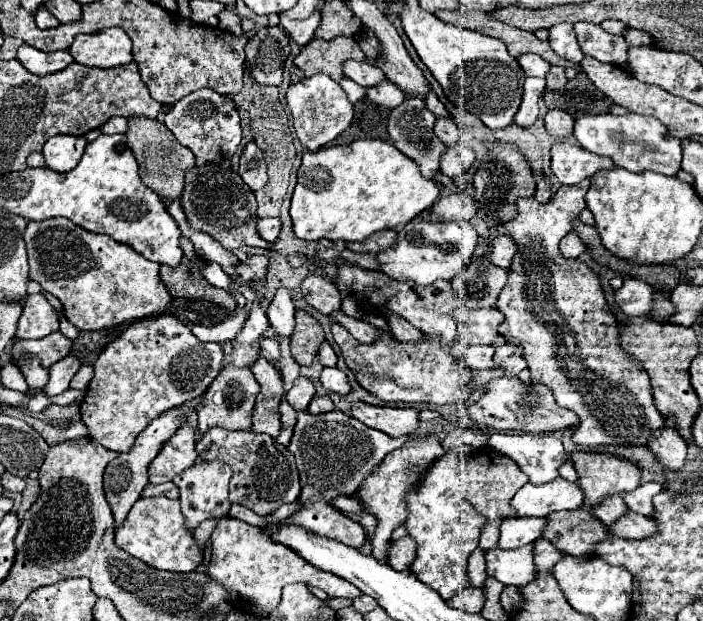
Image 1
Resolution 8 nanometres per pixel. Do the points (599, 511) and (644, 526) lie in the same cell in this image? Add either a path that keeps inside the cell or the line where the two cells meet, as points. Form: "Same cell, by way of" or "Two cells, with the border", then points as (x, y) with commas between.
Two cells, with the border (606, 526), (614, 524), (614, 521), (617, 521), (621, 516), (625, 516), (625, 514), (629, 510)

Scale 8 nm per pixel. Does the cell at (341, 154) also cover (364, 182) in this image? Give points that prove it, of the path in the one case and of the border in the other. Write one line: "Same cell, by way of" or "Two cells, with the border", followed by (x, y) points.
Same cell, by way of (355, 169)

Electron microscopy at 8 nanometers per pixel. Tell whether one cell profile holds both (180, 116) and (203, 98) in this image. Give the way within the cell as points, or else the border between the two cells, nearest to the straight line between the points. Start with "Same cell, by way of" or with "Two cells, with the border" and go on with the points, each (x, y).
Same cell, by way of (186, 100)

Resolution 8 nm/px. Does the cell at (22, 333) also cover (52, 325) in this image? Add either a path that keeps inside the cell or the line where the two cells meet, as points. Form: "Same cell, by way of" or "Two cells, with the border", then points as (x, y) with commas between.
Same cell, by way of (37, 333)

